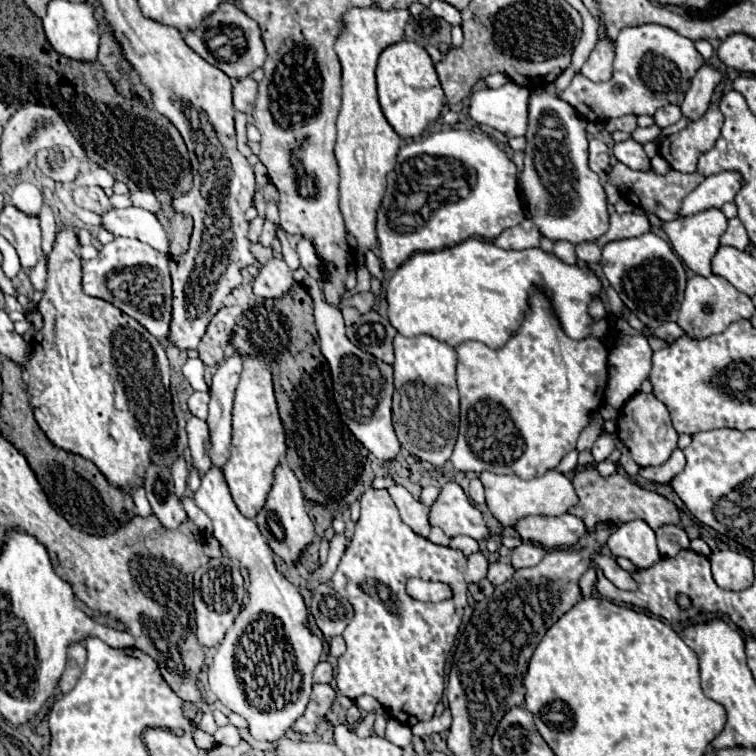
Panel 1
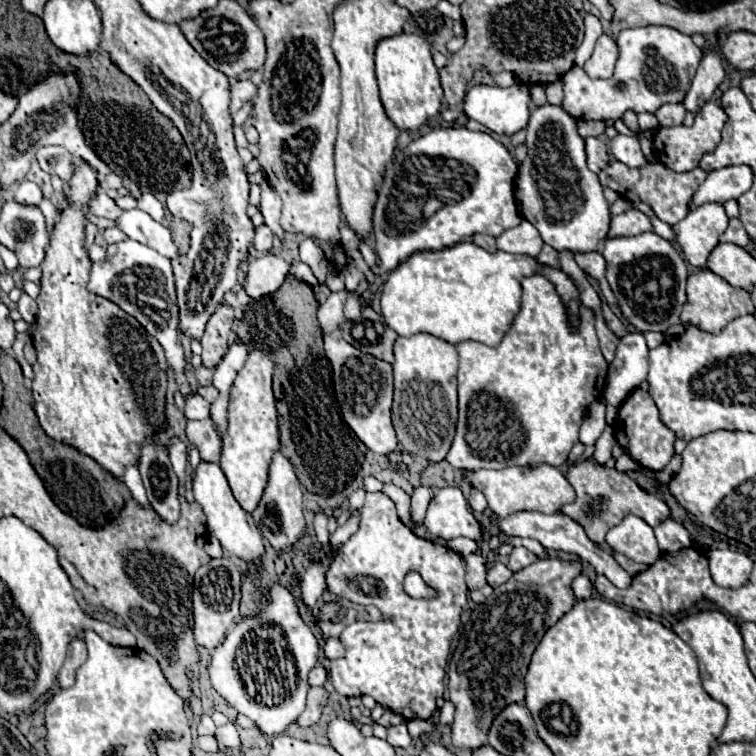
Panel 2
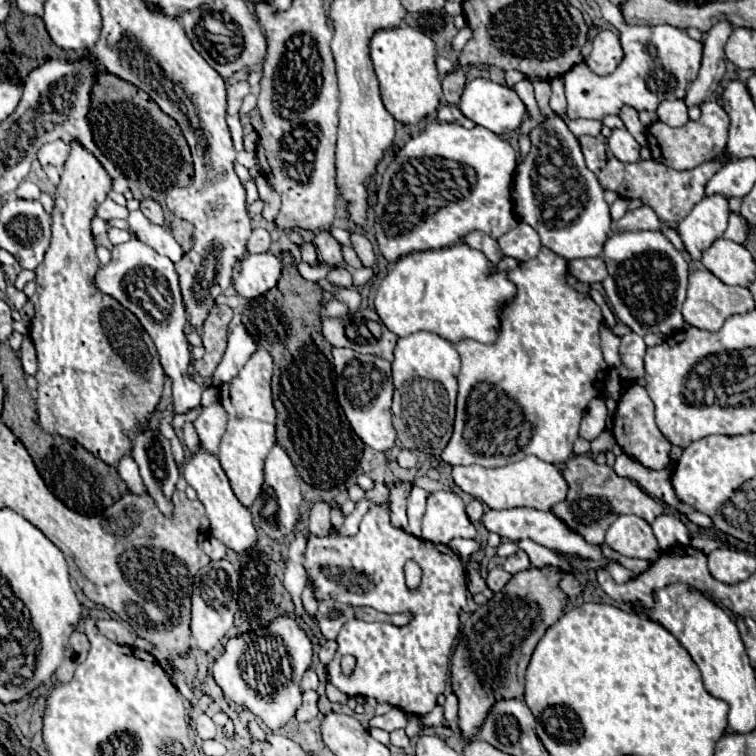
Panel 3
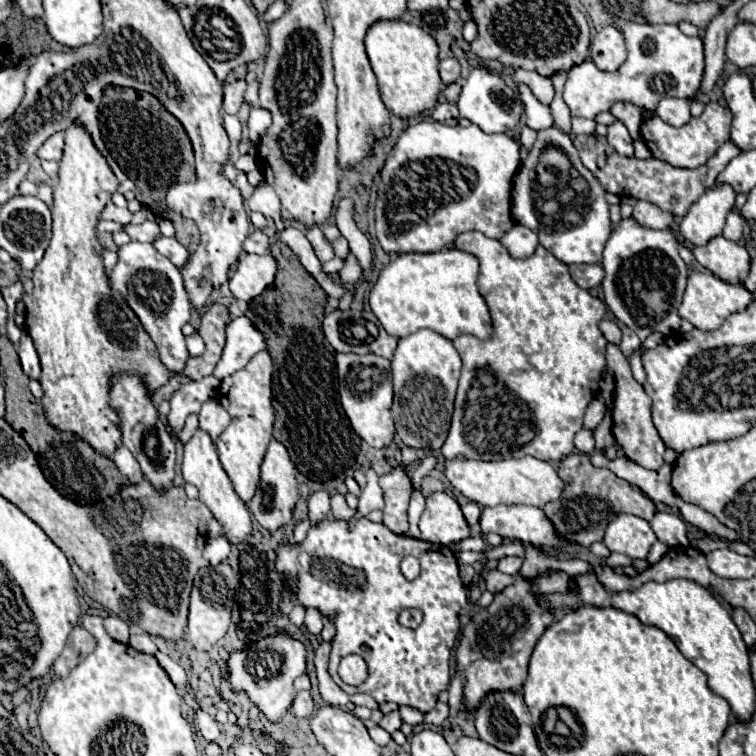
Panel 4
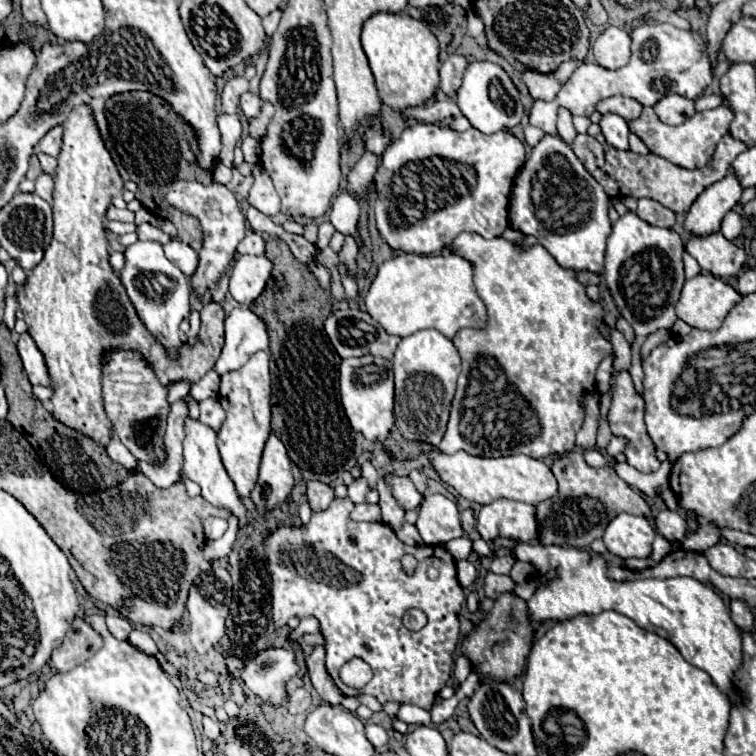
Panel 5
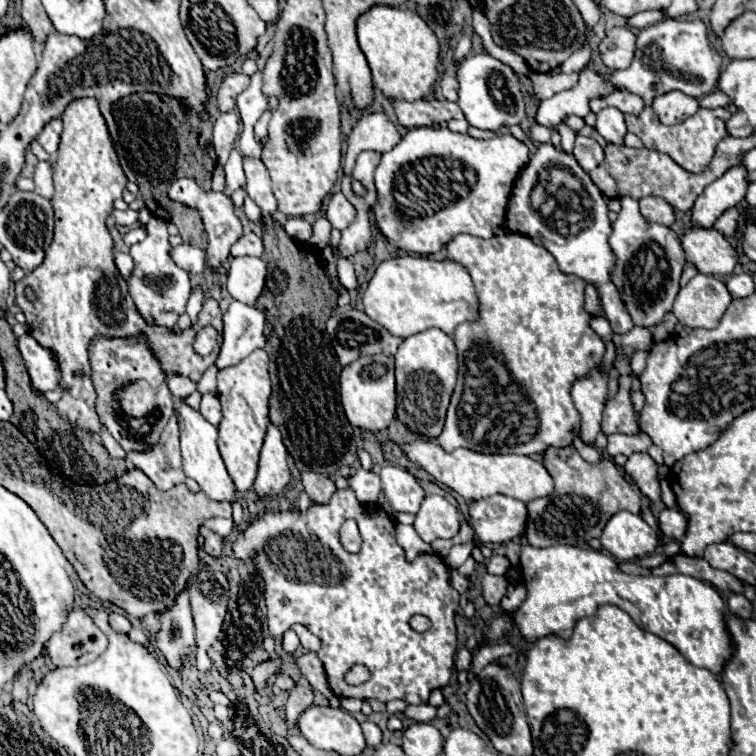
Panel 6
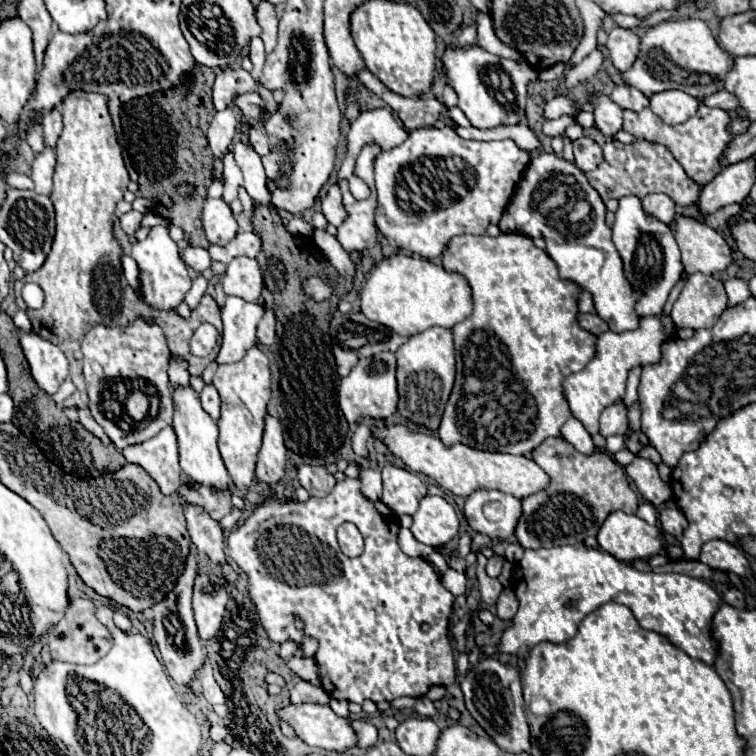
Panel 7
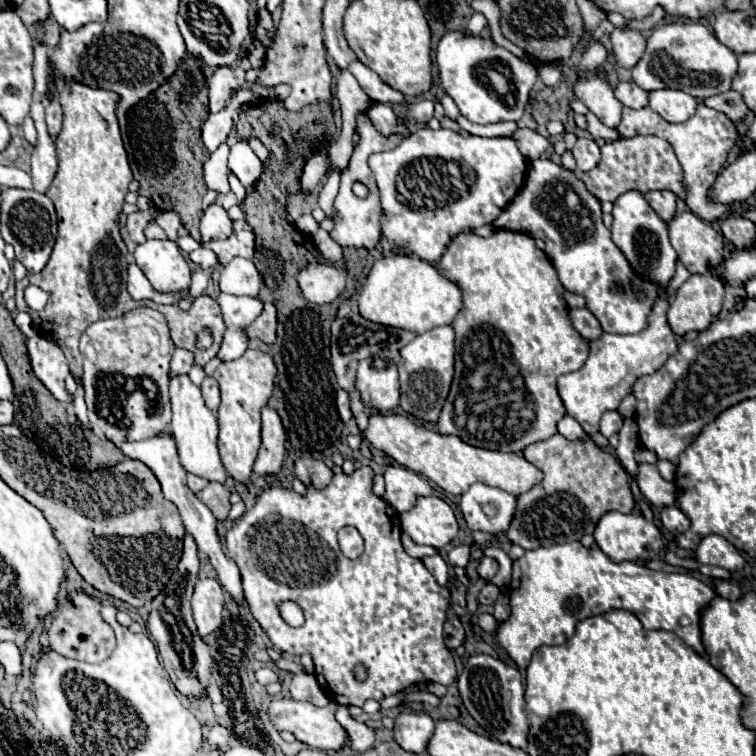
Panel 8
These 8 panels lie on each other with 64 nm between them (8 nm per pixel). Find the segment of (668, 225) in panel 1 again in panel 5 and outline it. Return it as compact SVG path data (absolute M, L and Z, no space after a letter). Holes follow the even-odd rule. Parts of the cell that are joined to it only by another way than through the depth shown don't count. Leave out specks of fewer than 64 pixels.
M734 172L724 176L722 180L708 186L692 204L690 212L686 214L684 228L692 234L706 236L720 230L720 220L728 210L732 210L740 196L742 196L742 184Z

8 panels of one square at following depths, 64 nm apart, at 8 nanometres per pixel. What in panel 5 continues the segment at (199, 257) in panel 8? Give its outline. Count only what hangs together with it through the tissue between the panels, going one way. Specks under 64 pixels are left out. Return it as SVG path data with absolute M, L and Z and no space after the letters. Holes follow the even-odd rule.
M172 240L168 244L164 244L164 252L168 256L170 262L174 262L186 276L192 276L198 268L198 252L194 248L190 248L184 242Z

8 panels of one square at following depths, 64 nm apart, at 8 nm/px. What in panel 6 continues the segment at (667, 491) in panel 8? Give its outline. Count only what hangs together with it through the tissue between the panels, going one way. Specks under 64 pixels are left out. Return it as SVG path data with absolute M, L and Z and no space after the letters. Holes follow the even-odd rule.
M636 452L629 456L624 472L632 476L634 484L640 488L640 492L648 500L658 502L662 498L660 480L658 480L658 464L646 452Z

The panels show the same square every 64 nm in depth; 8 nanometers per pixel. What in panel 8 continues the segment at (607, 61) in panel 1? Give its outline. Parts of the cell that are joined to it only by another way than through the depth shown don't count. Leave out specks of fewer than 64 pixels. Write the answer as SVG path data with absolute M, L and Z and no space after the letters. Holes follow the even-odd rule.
M616 28L610 34L610 42L612 42L614 58L624 68L634 68L646 52L646 36L638 30L630 30L630 28L620 30L620 28Z

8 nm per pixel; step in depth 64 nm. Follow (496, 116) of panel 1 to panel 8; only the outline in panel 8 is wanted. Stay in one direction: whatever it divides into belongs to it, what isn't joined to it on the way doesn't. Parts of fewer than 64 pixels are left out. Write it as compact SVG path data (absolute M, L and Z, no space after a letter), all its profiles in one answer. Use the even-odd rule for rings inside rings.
M446 30L442 34L436 46L436 64L442 90L456 102L462 116L476 124L506 120L518 122L524 114L528 94L538 78L538 70L534 68L534 64L520 60L506 48L500 48L492 38L474 36L466 30ZM484 62L490 64L486 66L486 70L498 70L502 74L502 80L492 80L490 74L484 74Z

